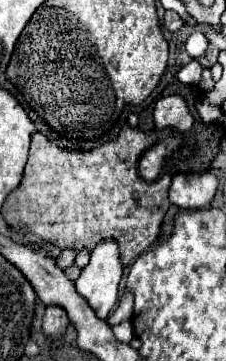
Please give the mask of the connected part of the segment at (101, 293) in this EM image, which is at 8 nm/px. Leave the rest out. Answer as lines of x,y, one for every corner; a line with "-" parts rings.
113,241
99,243
99,247
91,253
89,265
75,281
79,295
91,305
99,319
105,319
115,307
121,275
123,267
119,263
117,245

